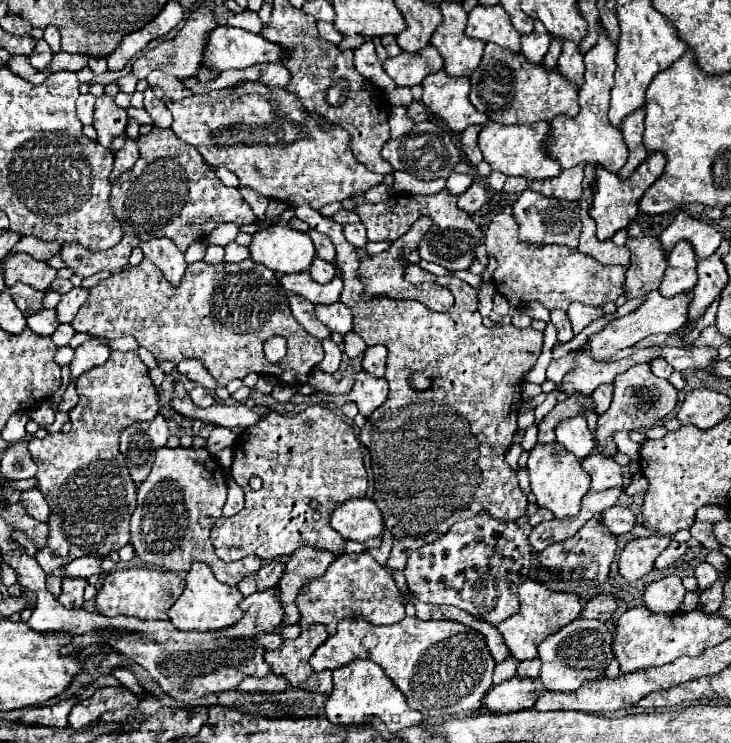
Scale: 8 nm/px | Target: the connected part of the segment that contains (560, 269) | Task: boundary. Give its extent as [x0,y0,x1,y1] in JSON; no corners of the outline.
[485,213,625,309]

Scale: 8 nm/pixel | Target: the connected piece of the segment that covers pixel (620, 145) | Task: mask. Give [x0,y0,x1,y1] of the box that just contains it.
[547,27,627,173]

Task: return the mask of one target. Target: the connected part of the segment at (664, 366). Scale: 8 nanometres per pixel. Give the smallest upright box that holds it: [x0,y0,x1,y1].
[651,357,673,379]

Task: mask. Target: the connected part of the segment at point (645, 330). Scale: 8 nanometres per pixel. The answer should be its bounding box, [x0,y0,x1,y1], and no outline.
[581,291,691,361]

